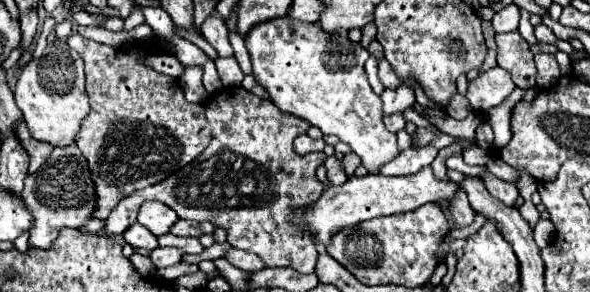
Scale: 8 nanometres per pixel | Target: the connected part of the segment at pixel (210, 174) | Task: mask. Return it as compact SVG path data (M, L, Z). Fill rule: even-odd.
M240 86L218 90L212 96L212 100L208 98L204 102L204 106L206 106L206 118L212 128L212 140L208 148L194 162L186 164L186 168L180 168L174 176L162 180L162 184L154 184L150 188L132 192L130 196L122 198L122 202L106 218L106 234L122 234L130 224L136 222L136 214L142 202L158 200L170 206L180 218L196 222L212 222L220 228L226 228L228 242L234 248L256 252L268 268L288 266L298 272L314 272L318 252L310 236L302 236L302 228L294 228L294 224L290 224L288 218L290 212L294 212L294 208L308 208L314 200L318 200L318 196L324 190L316 178L316 168L326 160L326 156L318 152L300 156L292 148L294 138L306 134L310 124L306 124L306 120L302 118L282 112L270 100L262 100Z

